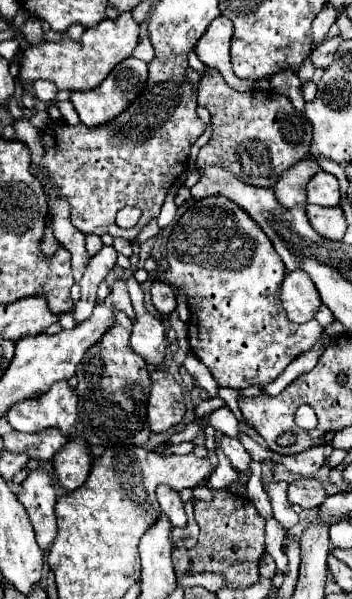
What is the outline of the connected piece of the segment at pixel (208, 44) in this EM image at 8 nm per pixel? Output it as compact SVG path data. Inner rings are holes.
M219 16L211 22L211 26L203 34L203 38L197 42L195 54L205 66L219 70L219 74L225 78L225 82L231 88L235 88L239 92L253 90L253 86L255 86L253 80L241 80L231 70L231 60L229 60L231 36L233 36L233 22L225 16Z

